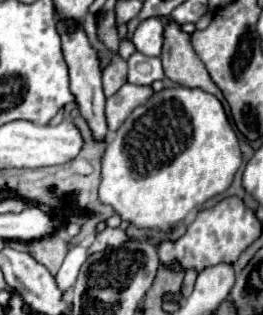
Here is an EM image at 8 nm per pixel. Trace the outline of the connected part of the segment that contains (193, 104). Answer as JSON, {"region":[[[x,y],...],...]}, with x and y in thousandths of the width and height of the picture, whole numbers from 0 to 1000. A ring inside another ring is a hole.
{"region":[[[662,273],[593,292],[548,337],[525,337],[487,381],[426,425],[388,495],[388,578],[373,629],[517,724],[646,737],[677,724],[700,692],[783,635],[844,616],[890,571],[920,521],[905,438],[867,387],[844,330],[776,286],[715,286]]]}

